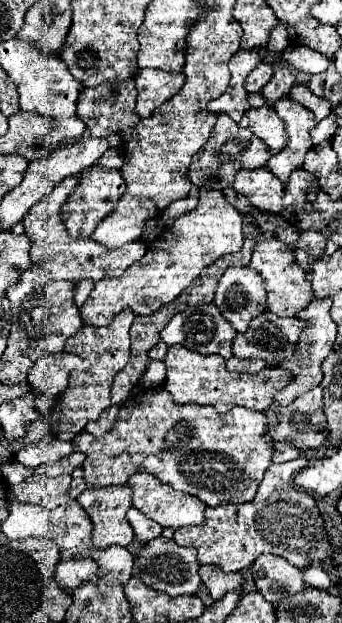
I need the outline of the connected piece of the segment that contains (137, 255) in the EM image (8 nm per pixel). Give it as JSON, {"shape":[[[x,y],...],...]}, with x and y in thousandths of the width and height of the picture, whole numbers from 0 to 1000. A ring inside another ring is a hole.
{"shape":[[[213,279],[213,283],[184,286],[137,315],[126,315],[108,327],[96,327],[91,340],[67,350],[73,379],[85,379],[85,385],[91,385],[91,401],[85,401],[91,417],[96,421],[126,421],[126,417],[143,421],[143,433],[161,437],[161,449],[208,449],[219,456],[237,453],[243,446],[266,446],[272,453],[289,453],[313,440],[348,443],[389,421],[412,417],[418,408],[430,404],[430,392],[418,392],[406,385],[365,392],[360,398],[319,401],[266,382],[202,382],[190,376],[184,356],[173,353],[173,334],[190,327],[196,315],[225,299],[231,286],[237,286],[237,279]]]}

